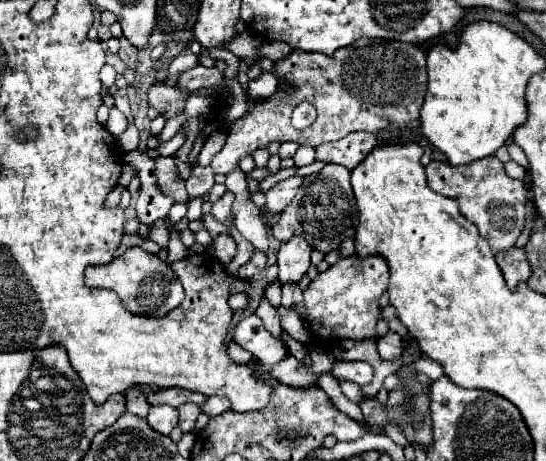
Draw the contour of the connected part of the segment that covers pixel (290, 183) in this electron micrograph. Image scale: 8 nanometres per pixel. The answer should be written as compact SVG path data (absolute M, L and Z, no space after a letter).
M289 177L285 181L279 181L269 191L265 191L265 211L259 215L261 221L267 225L269 219L277 213L281 213L291 199L295 197L295 189L303 183L303 177Z

